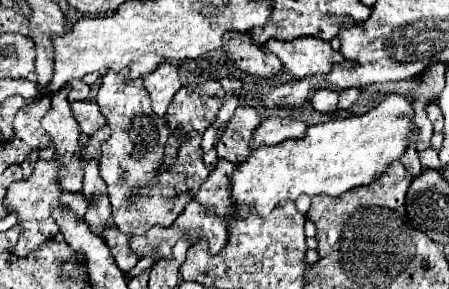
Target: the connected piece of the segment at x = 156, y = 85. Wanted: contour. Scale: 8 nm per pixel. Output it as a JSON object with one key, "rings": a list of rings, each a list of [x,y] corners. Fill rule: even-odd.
{"rings":[[[161,64],[157,70],[153,70],[151,74],[147,74],[143,78],[143,86],[147,88],[147,92],[151,96],[153,112],[157,116],[163,116],[167,112],[169,102],[173,100],[173,96],[181,88],[177,68],[171,64]]]}

